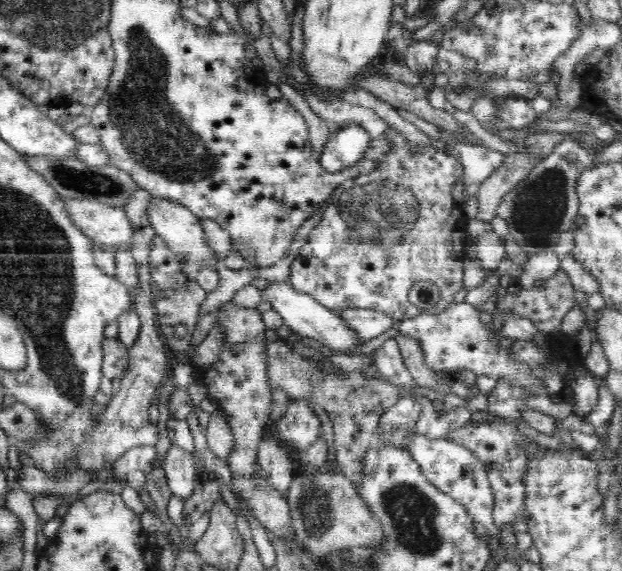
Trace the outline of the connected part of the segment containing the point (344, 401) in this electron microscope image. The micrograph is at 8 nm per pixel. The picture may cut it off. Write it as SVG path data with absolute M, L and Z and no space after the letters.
M283 339L266 341L265 344L269 388L281 389L291 399L304 398L323 407L333 422L333 452L338 464L341 465L341 473L353 483L353 487L357 488L358 480L362 478L362 473L359 472L359 459L373 443L382 414L401 398L400 389L384 381L383 376L380 379L373 379L363 377L363 373L356 371L345 373L340 367L323 367L313 359L292 352Z

